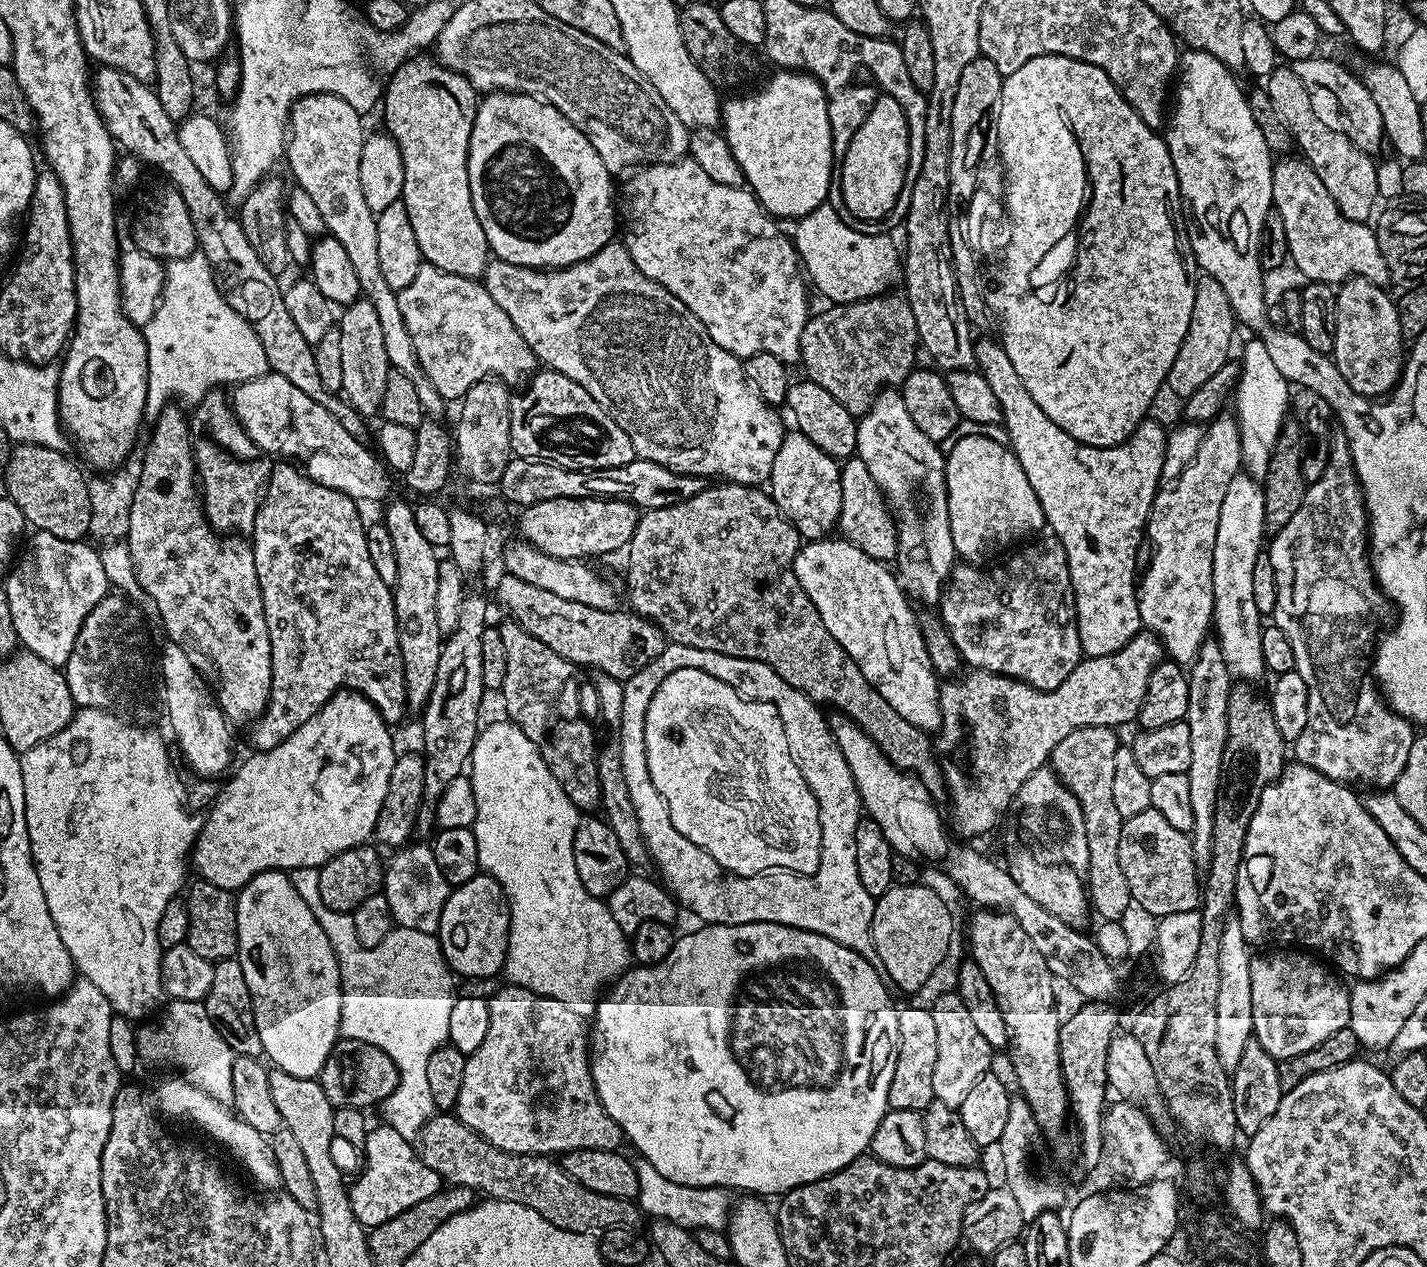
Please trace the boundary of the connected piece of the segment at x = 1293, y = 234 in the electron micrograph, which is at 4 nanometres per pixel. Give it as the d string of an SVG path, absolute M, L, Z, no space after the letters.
M1280 158L1272 166L1272 206L1282 216L1283 225L1286 230L1286 242L1288 243L1288 254L1291 263L1296 263L1296 268L1308 282L1318 284L1330 284L1339 286L1349 276L1361 276L1370 282L1381 286L1389 283L1388 267L1386 258L1382 258L1382 250L1378 246L1375 227L1363 220L1351 220L1346 218L1330 198L1326 186L1322 186L1322 178L1314 174L1307 160L1295 158Z

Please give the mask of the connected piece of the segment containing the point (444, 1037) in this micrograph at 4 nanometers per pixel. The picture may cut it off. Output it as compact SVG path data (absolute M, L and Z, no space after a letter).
M294 868L290 872L294 882L294 890L302 894L302 902L314 910L314 918L318 918L318 926L326 930L326 938L330 938L330 946L334 946L334 954L340 967L340 989L342 990L342 1018L340 1034L345 1040L361 1040L370 1046L378 1046L382 1054L390 1054L394 1066L398 1066L398 1086L394 1094L384 1100L383 1119L402 1138L415 1141L424 1123L437 1111L434 1098L430 1095L430 1082L426 1079L426 1066L430 1062L430 1054L448 1043L450 1030L450 1010L454 1010L454 1002L458 995L452 989L454 973L444 960L444 951L440 948L439 939L431 932L410 930L399 926L393 927L392 933L378 946L363 948L358 942L358 934L354 934L354 918L347 912L330 910L326 902L318 894L319 868Z

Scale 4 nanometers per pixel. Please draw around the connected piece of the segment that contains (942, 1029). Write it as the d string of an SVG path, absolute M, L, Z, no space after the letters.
M955 990L944 992L930 1004L934 1023L938 1030L938 1063L934 1065L934 1094L937 1100L946 1102L948 1108L957 1110L962 1106L967 1092L989 1071L994 1049L981 1032L976 1029L966 1005Z

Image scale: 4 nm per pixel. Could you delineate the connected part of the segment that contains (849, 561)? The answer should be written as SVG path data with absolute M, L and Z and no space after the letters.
M825 538L805 543L796 553L796 561L792 567L796 571L798 582L802 582L802 590L814 602L822 622L826 622L826 630L834 634L838 646L862 670L864 677L874 685L910 722L914 727L920 728L929 734L935 733L940 727L940 684L932 663L930 654L926 654L924 639L920 633L920 622L917 613L912 613L909 597L900 582L897 573L887 563L870 558L870 554L854 546L849 540L843 538Z

